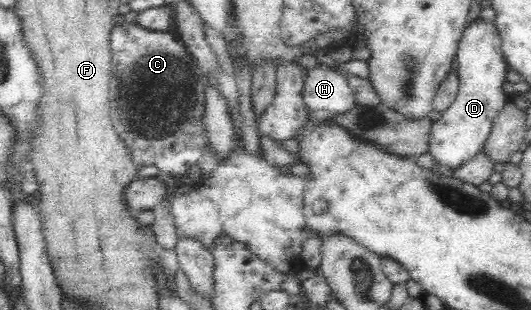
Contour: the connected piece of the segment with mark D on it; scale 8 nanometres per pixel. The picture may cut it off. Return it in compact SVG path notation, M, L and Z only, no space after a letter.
M476 19L464 30L459 39L457 55L458 89L453 102L442 110L442 115L433 124L431 130L431 154L437 162L451 168L461 166L480 153L493 122L503 112L513 96L505 92L507 71L509 69L502 51L502 44L494 24Z

